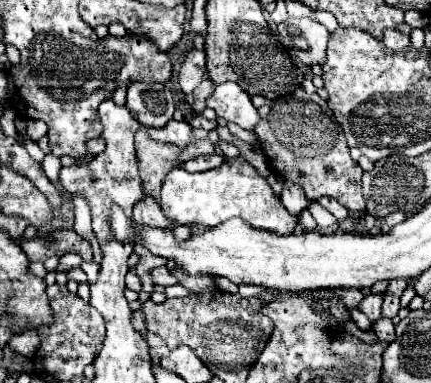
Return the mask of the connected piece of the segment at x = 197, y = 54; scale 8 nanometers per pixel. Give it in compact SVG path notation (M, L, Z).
M188 50L184 54L184 60L182 60L182 68L180 68L180 74L178 74L178 82L182 86L182 90L186 92L192 92L206 76L206 54L204 50Z

